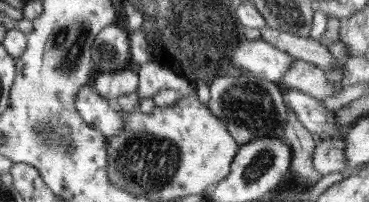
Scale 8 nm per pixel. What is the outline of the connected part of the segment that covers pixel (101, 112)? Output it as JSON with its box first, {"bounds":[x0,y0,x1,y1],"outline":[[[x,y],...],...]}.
{"bounds":[75,84,124,137],"outline":[[[91,84],[76,94],[75,108],[79,116],[91,127],[112,137],[124,129],[124,114],[117,109],[114,101],[103,98]]]}

